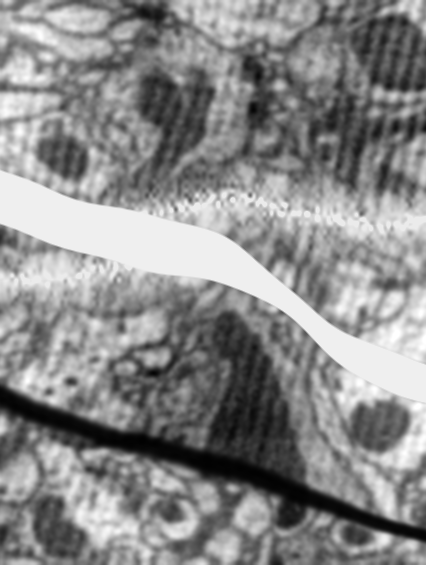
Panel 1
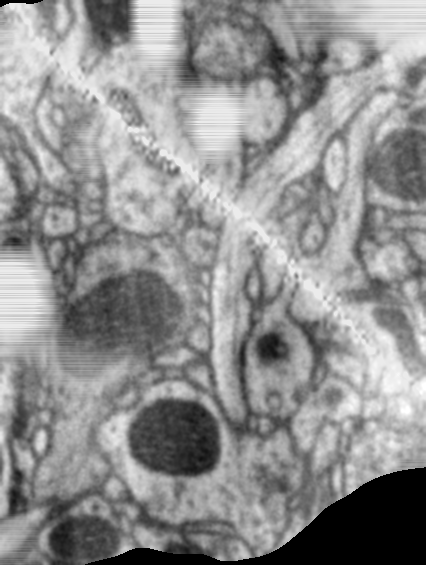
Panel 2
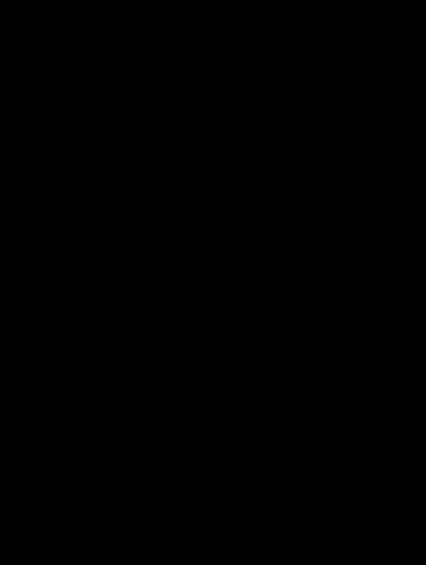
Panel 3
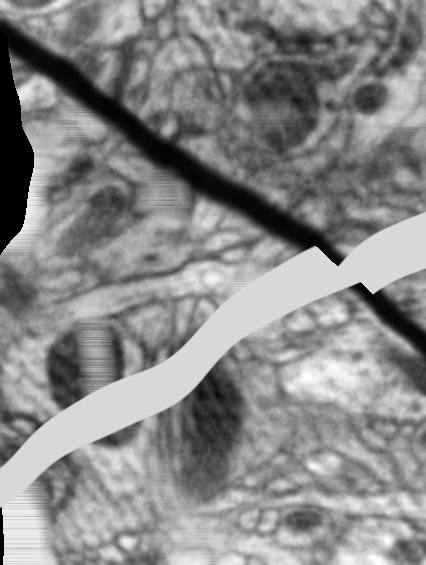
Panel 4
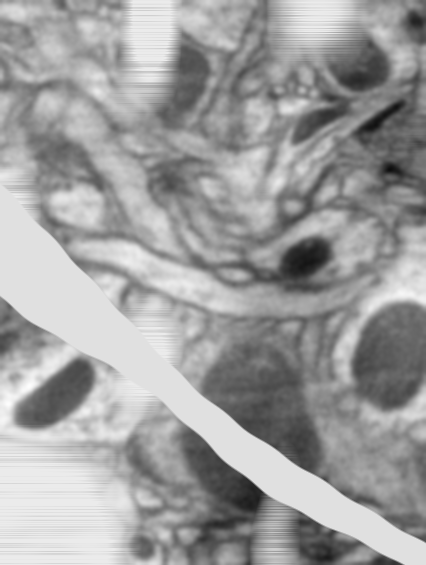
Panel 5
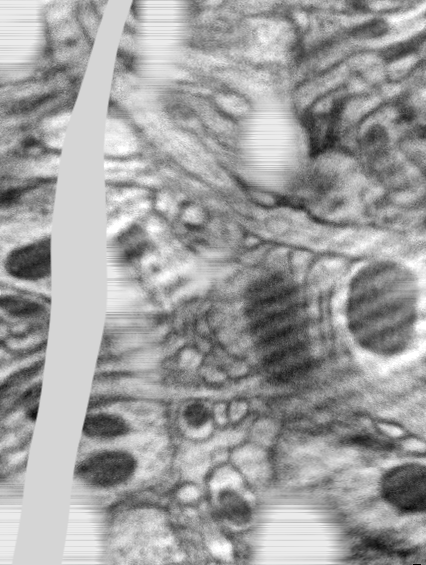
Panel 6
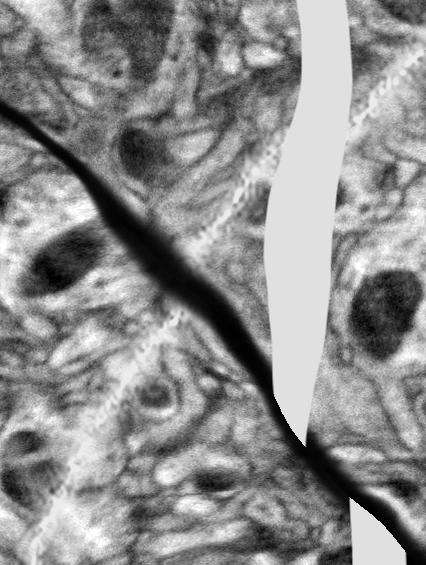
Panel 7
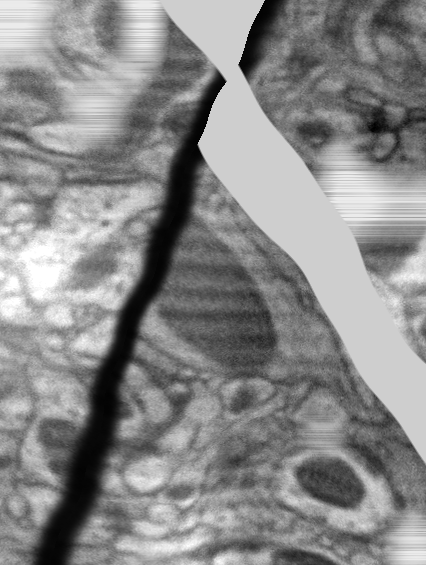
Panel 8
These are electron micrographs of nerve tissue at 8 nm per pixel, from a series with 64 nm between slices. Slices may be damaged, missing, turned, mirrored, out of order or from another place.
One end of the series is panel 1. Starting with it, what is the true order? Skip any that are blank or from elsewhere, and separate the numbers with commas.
1, 8, 7, 5, 2, 6, 4

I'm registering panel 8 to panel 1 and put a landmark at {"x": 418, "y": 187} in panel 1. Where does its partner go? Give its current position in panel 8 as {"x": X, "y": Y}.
{"x": 416, "y": 34}

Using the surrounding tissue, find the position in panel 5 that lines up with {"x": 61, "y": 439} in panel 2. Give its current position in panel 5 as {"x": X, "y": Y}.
{"x": 367, "y": 487}

